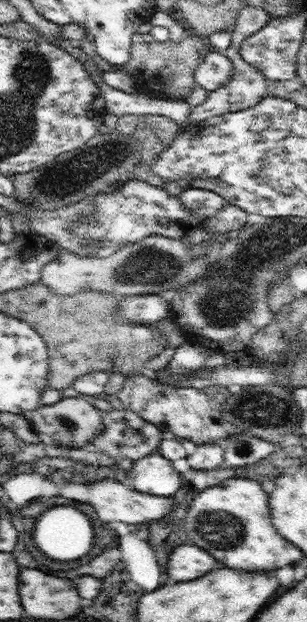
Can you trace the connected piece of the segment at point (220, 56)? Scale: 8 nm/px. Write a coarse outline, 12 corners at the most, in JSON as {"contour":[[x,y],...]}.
{"contour":[[223,51],[209,52],[194,81],[207,92],[230,81],[232,62]]}

